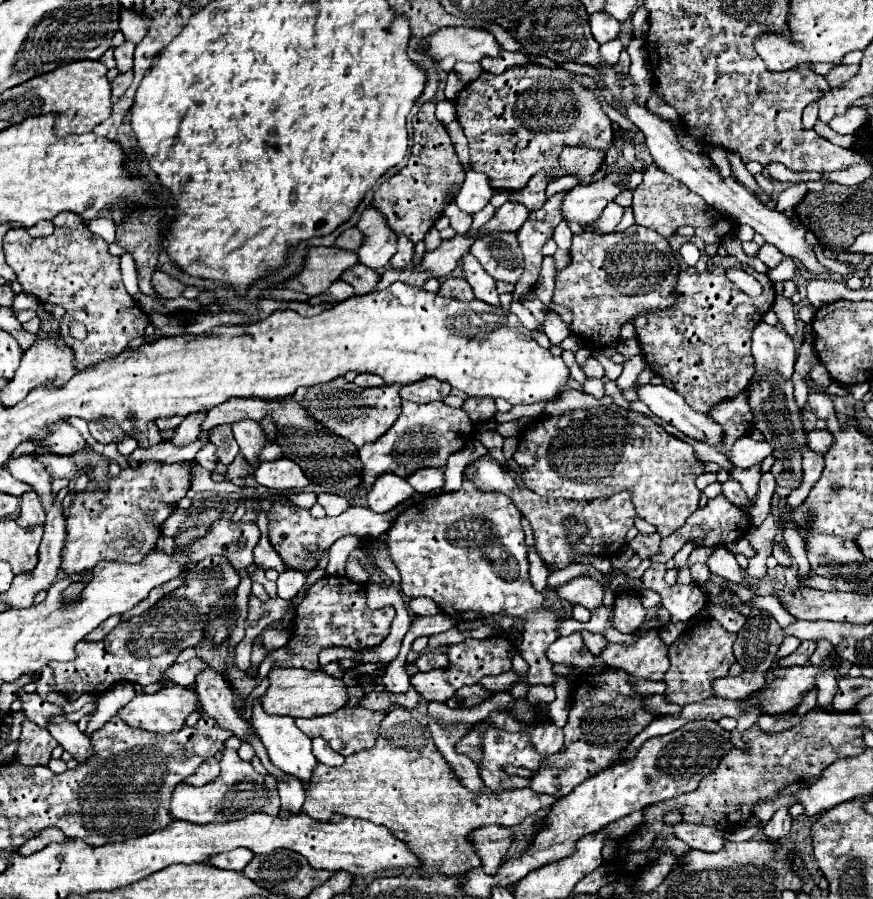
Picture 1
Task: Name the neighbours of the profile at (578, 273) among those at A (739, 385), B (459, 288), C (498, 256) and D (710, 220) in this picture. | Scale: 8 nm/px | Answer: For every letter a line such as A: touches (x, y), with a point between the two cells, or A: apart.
A: touches (675, 285)
B: apart
C: apart
D: touches (652, 229)

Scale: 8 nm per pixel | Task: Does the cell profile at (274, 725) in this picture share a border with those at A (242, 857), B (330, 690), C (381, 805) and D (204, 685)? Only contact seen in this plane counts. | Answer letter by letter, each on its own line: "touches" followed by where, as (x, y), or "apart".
A: apart
B: touches (273, 714)
C: touches (312, 772)
D: touches (252, 727)

